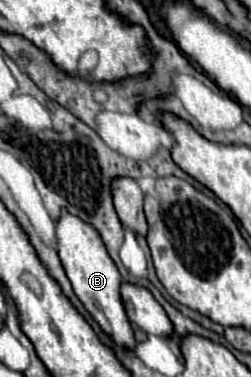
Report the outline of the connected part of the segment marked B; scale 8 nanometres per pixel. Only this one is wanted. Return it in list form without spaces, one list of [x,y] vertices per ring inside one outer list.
[[[61,215],[57,223],[57,237],[59,237],[59,257],[67,271],[67,277],[73,285],[75,295],[83,303],[83,307],[89,311],[89,315],[97,321],[101,331],[109,335],[109,339],[127,351],[135,349],[135,331],[133,325],[125,313],[123,301],[121,301],[121,273],[117,271],[113,259],[109,257],[99,233],[85,221],[81,221],[75,215]]]

